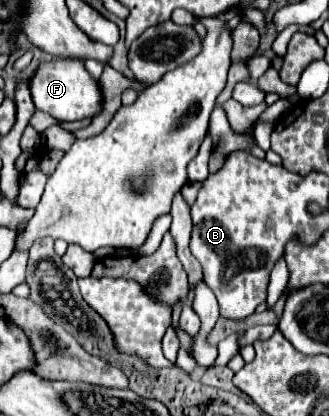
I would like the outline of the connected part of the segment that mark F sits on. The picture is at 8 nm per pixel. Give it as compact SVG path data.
M52 58L36 70L36 74L30 80L30 90L32 98L38 110L54 116L56 120L84 120L84 118L94 118L96 114L102 112L104 106L104 96L98 80L94 80L88 70L84 68L82 60L60 60Z

